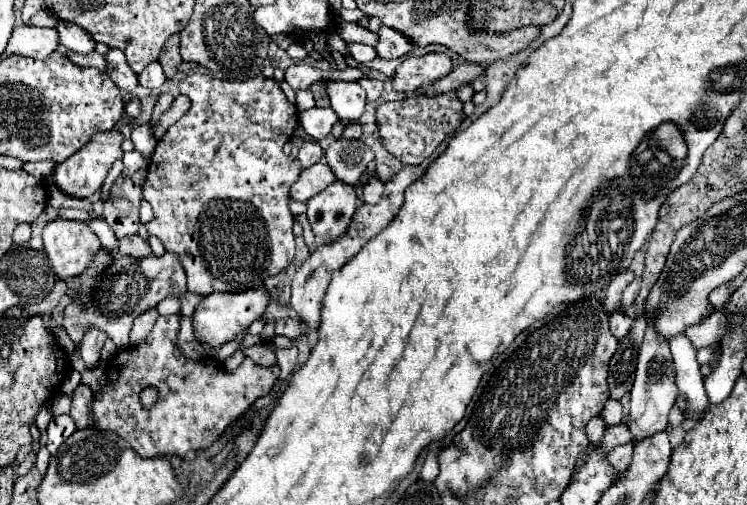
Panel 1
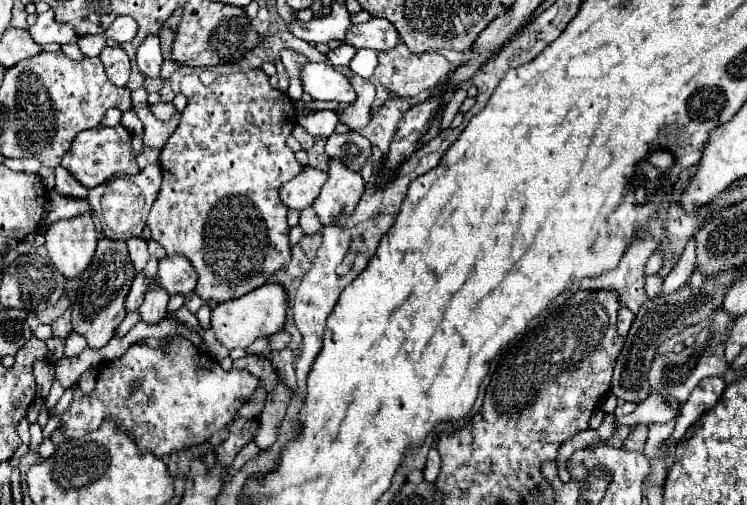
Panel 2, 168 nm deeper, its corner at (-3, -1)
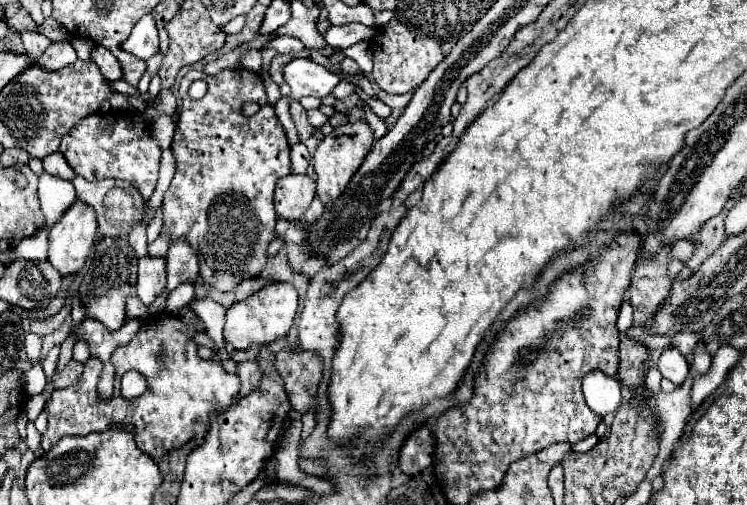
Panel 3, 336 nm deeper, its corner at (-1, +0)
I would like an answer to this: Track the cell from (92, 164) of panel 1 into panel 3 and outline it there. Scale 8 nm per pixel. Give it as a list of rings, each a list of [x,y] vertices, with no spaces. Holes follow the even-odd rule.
[[[96,112],[86,120],[80,120],[60,144],[60,152],[72,170],[86,178],[88,182],[98,182],[104,178],[128,180],[134,184],[142,196],[150,198],[158,180],[160,168],[160,148],[150,136],[150,126],[136,112]]]

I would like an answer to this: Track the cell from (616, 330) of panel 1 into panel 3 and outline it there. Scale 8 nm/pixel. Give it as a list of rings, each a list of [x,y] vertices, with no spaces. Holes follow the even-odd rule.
[[[622,302],[620,314],[618,314],[618,330],[620,330],[620,334],[624,336],[630,326],[632,326],[632,308],[630,308],[628,302]]]

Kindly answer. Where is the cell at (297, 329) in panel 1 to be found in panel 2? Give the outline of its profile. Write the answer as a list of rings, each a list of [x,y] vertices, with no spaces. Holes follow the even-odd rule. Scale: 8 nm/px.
[[[280,331],[280,333],[268,337],[268,347],[270,347],[270,351],[280,351],[280,349],[284,349],[288,343],[290,343],[290,335],[288,335],[286,331]]]

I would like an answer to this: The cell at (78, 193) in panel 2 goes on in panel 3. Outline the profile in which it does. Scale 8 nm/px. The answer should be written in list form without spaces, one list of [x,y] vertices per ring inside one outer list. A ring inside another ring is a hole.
[[[54,152],[54,154],[50,154],[50,156],[46,156],[46,160],[44,160],[44,170],[48,172],[48,174],[52,174],[52,176],[58,176],[58,178],[62,178],[62,180],[74,180],[74,170],[66,164],[66,160],[64,160],[64,156],[60,154],[60,152]]]

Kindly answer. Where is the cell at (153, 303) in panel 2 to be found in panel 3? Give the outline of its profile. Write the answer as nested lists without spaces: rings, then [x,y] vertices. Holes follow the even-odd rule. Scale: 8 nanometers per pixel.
[[[144,256],[138,262],[138,282],[136,294],[142,304],[150,306],[166,288],[166,264],[160,256]]]

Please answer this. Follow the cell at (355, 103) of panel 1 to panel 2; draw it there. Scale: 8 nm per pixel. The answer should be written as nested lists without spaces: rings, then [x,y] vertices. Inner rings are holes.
[[[306,61],[300,69],[300,79],[304,93],[308,93],[312,99],[338,101],[346,105],[356,99],[356,91],[350,81],[328,63]]]

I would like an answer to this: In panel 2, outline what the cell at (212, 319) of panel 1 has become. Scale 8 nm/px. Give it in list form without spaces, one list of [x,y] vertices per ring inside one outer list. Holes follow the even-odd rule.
[[[264,283],[260,289],[254,289],[252,293],[246,293],[240,299],[232,299],[216,305],[212,309],[212,329],[224,347],[246,349],[256,339],[282,331],[286,323],[286,309],[288,309],[286,289],[280,283]]]

